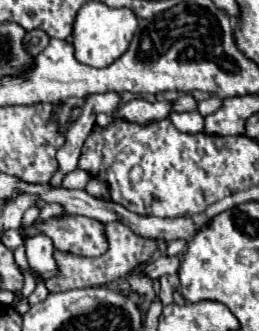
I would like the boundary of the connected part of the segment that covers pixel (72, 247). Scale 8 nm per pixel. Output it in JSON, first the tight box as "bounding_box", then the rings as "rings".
{"bounding_box":[22,216,108,258],"rings":[[[54,216],[44,222],[34,222],[22,230],[24,238],[32,238],[36,234],[48,236],[56,250],[76,256],[98,258],[108,250],[104,226],[84,216]]]}

